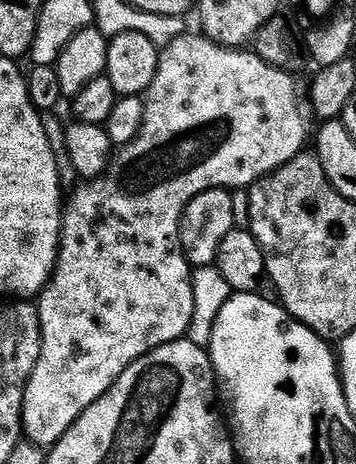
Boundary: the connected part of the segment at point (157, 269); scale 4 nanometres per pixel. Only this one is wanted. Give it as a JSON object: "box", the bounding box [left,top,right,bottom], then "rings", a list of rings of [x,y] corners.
{"box":[22,32,307,447],"rings":[[[195,32],[196,34],[185,33],[175,37],[159,52],[158,70],[149,89],[144,94],[146,110],[142,126],[136,137],[127,145],[121,146],[111,156],[105,173],[82,183],[82,186],[71,197],[69,194],[68,200],[65,202],[62,211],[62,238],[58,244],[58,262],[54,265],[54,273],[50,277],[49,283],[36,301],[40,331],[42,332],[42,346],[40,355],[36,359],[36,367],[28,379],[22,399],[22,431],[25,440],[30,440],[34,445],[53,447],[70,430],[78,416],[92,403],[96,403],[96,399],[100,399],[110,390],[114,385],[114,380],[131,363],[156,347],[167,345],[173,341],[181,341],[187,336],[194,310],[194,283],[192,266],[182,254],[182,247],[178,243],[178,224],[181,223],[182,212],[188,207],[190,200],[209,189],[225,189],[227,191],[245,189],[260,180],[261,177],[276,172],[281,165],[288,163],[307,148],[306,117],[302,114],[301,107],[298,106],[298,85],[294,82],[293,72],[272,67],[268,63],[264,63],[264,59],[260,59],[257,53],[247,51],[245,48],[230,49],[226,45],[218,45],[214,41],[208,40],[205,35],[199,35],[197,32]]]}

